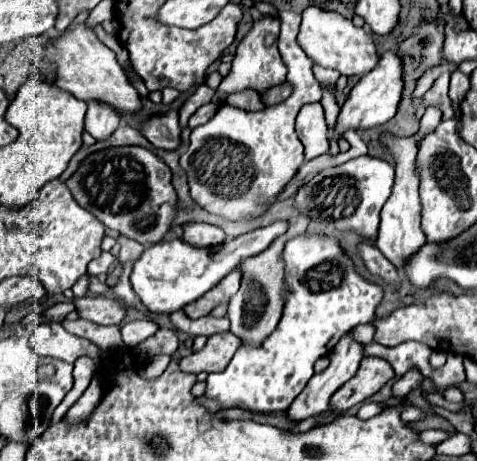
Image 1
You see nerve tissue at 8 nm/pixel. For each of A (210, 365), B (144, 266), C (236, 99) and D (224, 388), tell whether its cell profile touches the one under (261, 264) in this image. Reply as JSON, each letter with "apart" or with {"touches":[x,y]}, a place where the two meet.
{"A":{"touches":[236,336]},"B":{"touches":[266,247]},"C":"apart","D":{"touches":[284,293]}}

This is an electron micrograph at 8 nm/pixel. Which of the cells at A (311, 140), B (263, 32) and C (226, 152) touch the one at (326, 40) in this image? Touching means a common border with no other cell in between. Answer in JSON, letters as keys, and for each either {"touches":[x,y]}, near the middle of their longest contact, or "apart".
{"A":"apart","B":"apart","C":{"touches":[300,46]}}

